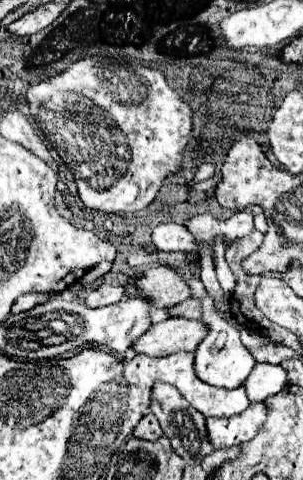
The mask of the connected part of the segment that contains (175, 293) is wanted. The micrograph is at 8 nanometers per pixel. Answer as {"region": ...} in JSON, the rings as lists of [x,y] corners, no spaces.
{"region":[[[165,266],[153,268],[137,278],[135,288],[141,296],[145,296],[145,300],[151,300],[155,308],[167,308],[191,296],[189,286],[171,268]]]}

